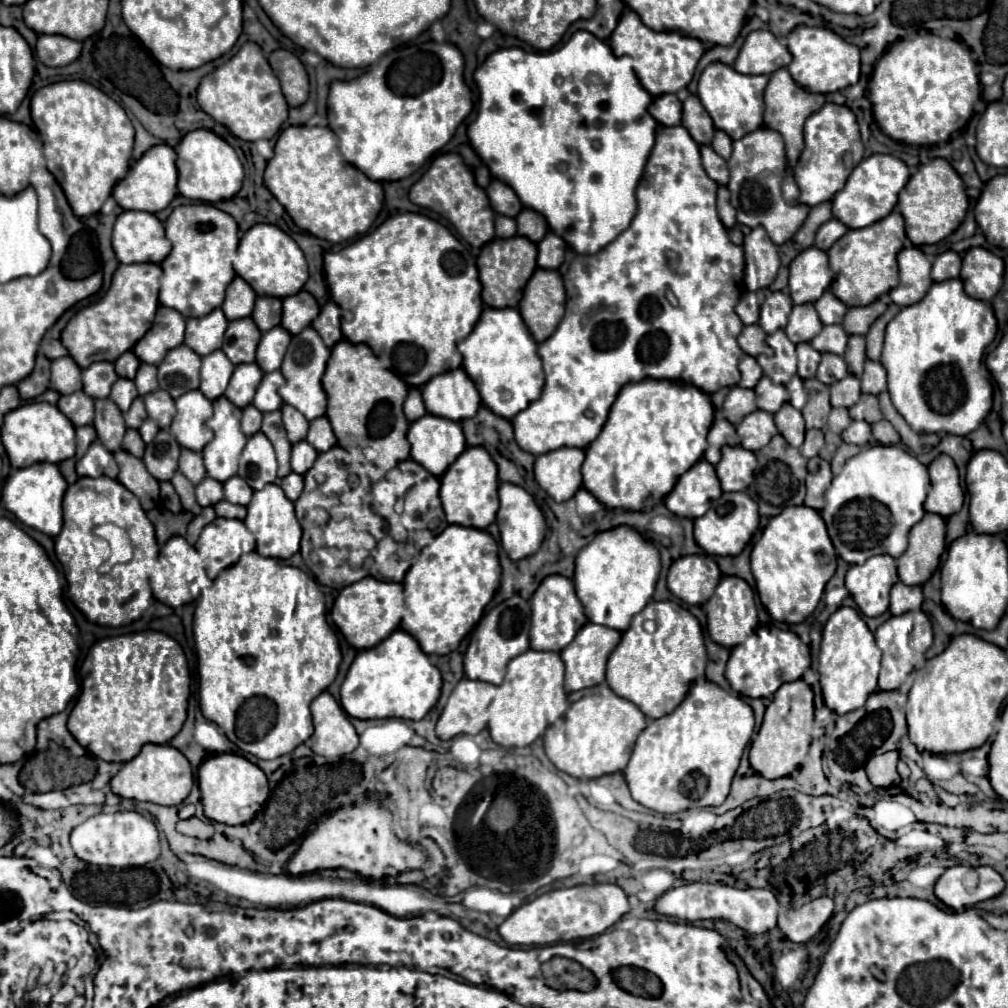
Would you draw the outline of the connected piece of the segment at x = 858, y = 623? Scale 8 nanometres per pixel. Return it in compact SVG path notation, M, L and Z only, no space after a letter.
M840 607L830 615L822 631L820 647L820 685L824 693L824 703L838 715L850 713L862 707L870 693L878 689L878 671L882 651L876 645L875 633L862 621L856 609Z

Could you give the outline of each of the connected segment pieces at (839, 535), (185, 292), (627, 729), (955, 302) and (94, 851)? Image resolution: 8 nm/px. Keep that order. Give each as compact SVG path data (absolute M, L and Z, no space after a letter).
M896 445L864 447L854 459L848 459L844 469L832 479L830 489L826 489L826 505L820 511L838 555L850 565L864 563L868 557L882 553L902 555L910 527L926 513L922 503L928 487L926 465Z
M200 203L200 205L180 205L176 207L165 222L165 235L172 243L170 255L162 261L162 279L160 279L160 303L180 311L186 319L210 313L214 307L222 305L226 297L226 287L234 279L232 255L238 249L238 225L232 215L220 211L214 205Z
M606 683L570 693L570 707L564 719L550 725L544 733L544 751L556 769L578 777L596 779L624 771L638 733L646 727L644 713L628 699L618 697Z
M960 279L932 283L926 297L904 307L886 327L886 339L880 363L888 371L888 391L898 413L914 427L914 431L968 435L978 429L992 409L992 383L982 367L984 349L995 338L997 320L989 303L966 295Z
M138 811L98 813L80 823L70 837L70 845L82 861L116 868L142 867L160 855L160 833L156 823Z

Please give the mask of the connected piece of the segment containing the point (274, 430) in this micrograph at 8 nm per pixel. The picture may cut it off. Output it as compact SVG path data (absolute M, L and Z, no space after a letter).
M280 411L264 413L264 421L262 421L262 429L260 431L274 445L276 459L278 459L278 477L286 477L292 471L290 469L290 449L292 449L292 443L286 437L286 429L284 429L284 423L282 423L282 413Z

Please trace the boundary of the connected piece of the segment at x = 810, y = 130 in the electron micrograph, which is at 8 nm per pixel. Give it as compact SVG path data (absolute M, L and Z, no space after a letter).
M826 103L818 113L808 117L804 125L804 143L806 147L794 169L794 179L800 189L798 203L816 207L824 201L830 201L834 193L844 187L852 169L864 157L864 145L860 139L854 113L846 105L834 105L834 103Z

